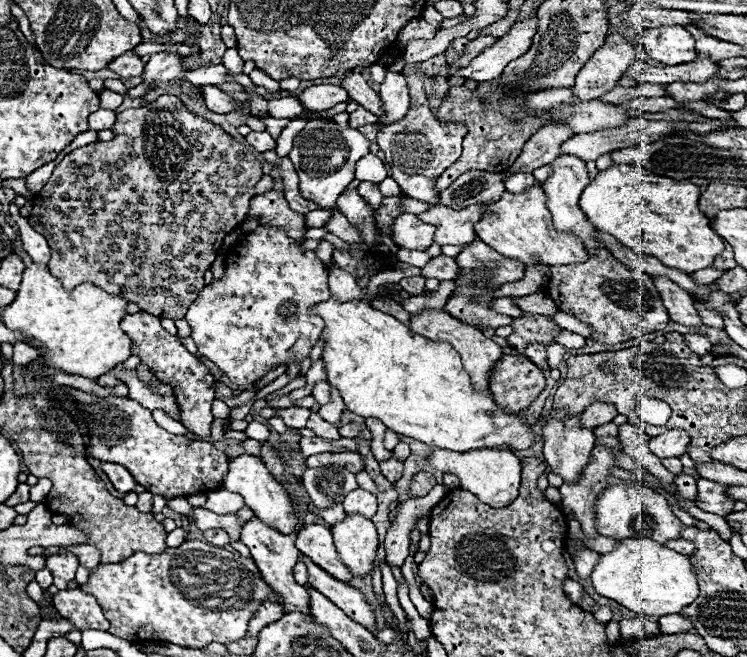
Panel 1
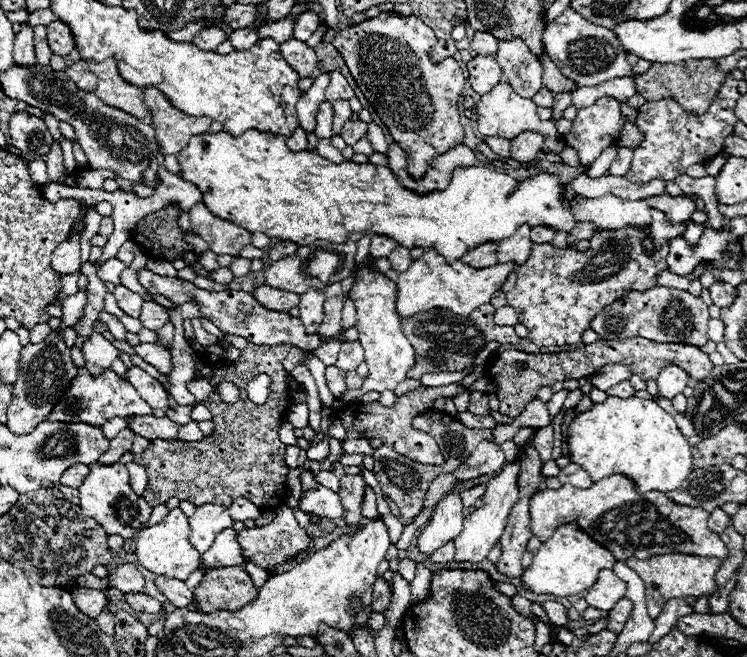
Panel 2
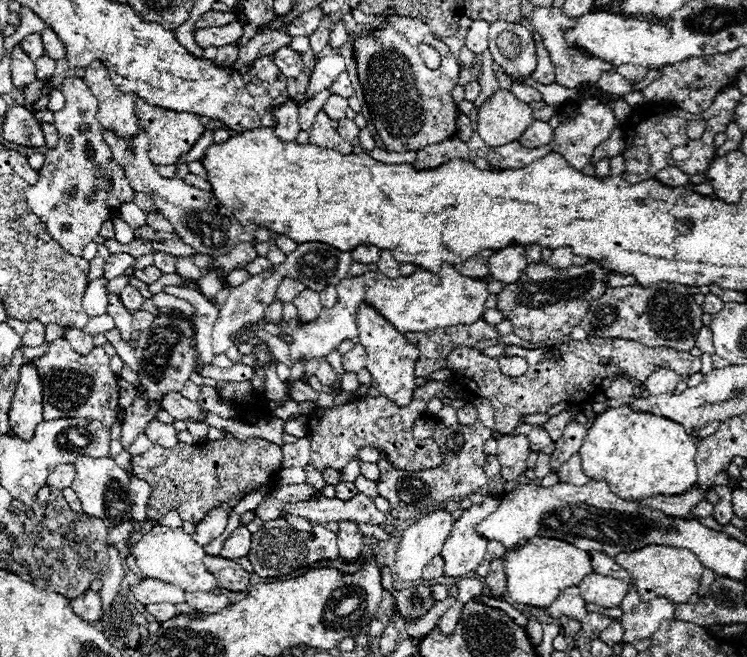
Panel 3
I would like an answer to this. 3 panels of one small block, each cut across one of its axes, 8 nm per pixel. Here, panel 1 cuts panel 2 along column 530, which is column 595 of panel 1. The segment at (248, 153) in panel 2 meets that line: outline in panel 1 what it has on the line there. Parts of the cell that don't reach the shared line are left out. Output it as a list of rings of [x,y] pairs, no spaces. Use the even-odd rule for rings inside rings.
[[[612,164],[584,188],[580,196],[580,208],[598,230],[612,234],[618,242],[632,248],[636,254],[654,256],[668,268],[692,274],[712,266],[714,258],[724,250],[724,240],[710,228],[710,220],[698,208],[698,198],[700,188],[688,180],[668,180],[664,176],[646,172],[642,166]]]

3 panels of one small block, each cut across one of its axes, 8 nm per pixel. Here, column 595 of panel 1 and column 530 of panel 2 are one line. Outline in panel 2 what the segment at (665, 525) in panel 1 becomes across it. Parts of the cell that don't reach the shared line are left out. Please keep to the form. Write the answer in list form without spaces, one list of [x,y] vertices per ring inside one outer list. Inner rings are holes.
[[[612,474],[600,482],[594,482],[590,488],[574,488],[564,484],[558,490],[542,490],[536,492],[530,502],[530,518],[532,532],[540,540],[552,536],[556,528],[562,524],[578,522],[584,532],[588,532],[596,542],[608,546],[614,558],[626,560],[630,556],[648,560],[658,554],[682,552],[682,554],[700,554],[704,558],[720,558],[728,556],[728,548],[720,540],[720,536],[708,530],[708,514],[702,508],[682,506],[670,500],[664,492],[636,492],[634,480]]]

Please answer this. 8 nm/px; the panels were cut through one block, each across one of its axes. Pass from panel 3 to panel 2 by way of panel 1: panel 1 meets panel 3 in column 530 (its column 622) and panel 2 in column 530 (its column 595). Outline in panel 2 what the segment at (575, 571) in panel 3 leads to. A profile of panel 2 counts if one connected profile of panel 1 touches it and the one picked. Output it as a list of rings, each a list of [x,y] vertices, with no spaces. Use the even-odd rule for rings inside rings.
[[[564,524],[542,542],[540,550],[534,554],[532,566],[522,574],[522,582],[536,594],[572,596],[594,586],[598,572],[604,568],[614,568],[614,564],[616,558],[608,548],[600,546],[578,524]]]

